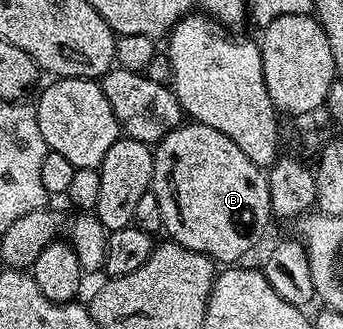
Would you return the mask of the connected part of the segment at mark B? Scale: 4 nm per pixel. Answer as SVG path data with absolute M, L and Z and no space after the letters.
M193 121L183 122L182 126L172 129L167 133L161 141L153 148L154 153L154 182L152 190L156 193L156 201L160 201L160 217L162 218L162 226L165 234L173 242L184 245L188 249L192 249L196 253L204 253L209 259L224 265L232 265L242 259L258 242L262 239L262 234L266 231L266 226L272 222L272 214L269 201L269 181L267 172L263 168L257 167L252 161L248 161L248 157L244 157L243 151L240 150L233 141L228 141L228 137L224 137L224 133L220 133L220 129L212 129L203 123Z

